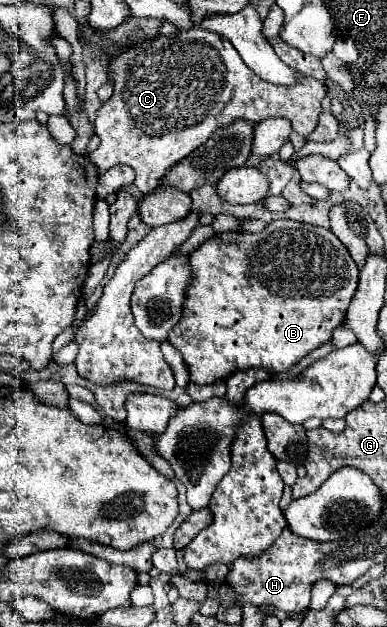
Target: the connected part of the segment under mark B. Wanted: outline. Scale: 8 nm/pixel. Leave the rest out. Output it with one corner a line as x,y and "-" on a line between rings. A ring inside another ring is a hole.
275,220
271,222
263,232
257,234
249,234
249,232
225,232
225,234
215,234
213,238
209,238
207,242
203,242
195,252
189,254
189,262
193,266
193,284
187,290
187,300
183,306
183,318
181,322
171,330
169,334
169,342
181,350
185,364
189,368
191,374
191,382
195,384
213,384
213,382
221,382
225,378
229,378
231,374
239,372
239,370
247,370
247,368
263,368
269,374
277,374
277,372
287,372
291,370
297,362
301,362
311,350
319,348
325,342
331,342
331,334
335,330
335,326
341,326
345,322
345,314
347,314
347,306
357,290
357,282
359,282
359,268
355,266
355,260
349,258
347,248
343,246
343,242
339,242
335,238
335,234
327,228
321,226
311,226
311,224
301,224
301,222
293,222
293,220

